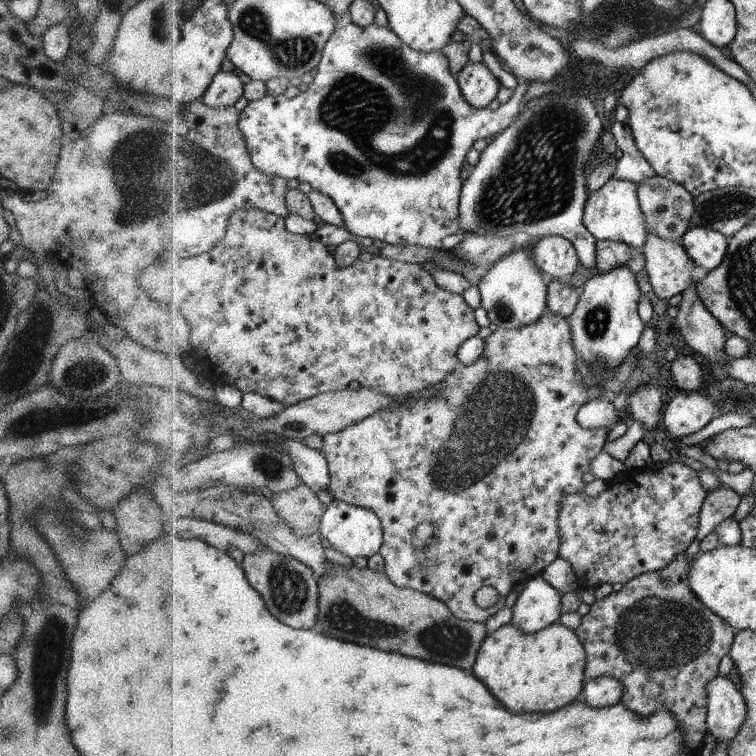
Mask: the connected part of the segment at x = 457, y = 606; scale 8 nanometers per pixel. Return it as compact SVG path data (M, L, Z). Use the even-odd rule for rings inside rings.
M546 310L542 318L534 324L492 331L492 334L484 339L484 354L474 364L458 367L450 376L447 376L446 380L436 386L428 386L416 394L406 395L406 398L410 398L410 402L406 400L406 404L402 404L398 410L390 408L390 410L378 412L376 416L370 416L368 420L363 420L360 424L348 426L344 432L330 433L323 438L322 451L332 471L331 493L333 497L354 504L354 506L372 508L379 513L384 522L384 530L386 530L385 543L380 553L385 559L388 576L397 585L413 588L442 600L460 620L482 622L486 625L486 620L490 620L491 616L504 607L506 595L512 591L512 588L522 586L531 578L541 575L559 558L563 542L561 511L564 506L564 496L586 495L584 482L578 482L578 480L588 470L590 460L602 452L602 446L610 430L609 428L592 430L584 428L579 423L578 412L584 404L588 404L591 396L585 388L582 388L582 378L576 370L576 362L577 350L569 320L556 312ZM428 562L432 562L434 566L432 572L438 572L438 576L426 570ZM483 586L490 586L498 592L497 603L488 610L478 606L474 600L476 592Z

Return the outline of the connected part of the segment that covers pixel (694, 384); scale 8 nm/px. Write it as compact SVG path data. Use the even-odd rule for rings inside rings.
M678 354L671 362L671 377L677 388L686 393L699 391L706 386L705 370L694 356Z

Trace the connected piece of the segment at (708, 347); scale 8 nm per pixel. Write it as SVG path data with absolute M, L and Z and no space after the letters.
M698 272L692 286L681 292L682 302L678 306L674 326L677 333L700 358L708 362L732 362L736 358L730 358L724 350L728 340L725 335L726 328L708 312L696 292L699 277L701 273Z

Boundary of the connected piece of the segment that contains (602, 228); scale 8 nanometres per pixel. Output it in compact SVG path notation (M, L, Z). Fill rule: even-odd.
M612 178L596 192L591 193L585 211L585 225L596 240L624 242L639 251L647 243L648 230L639 204L638 183Z

